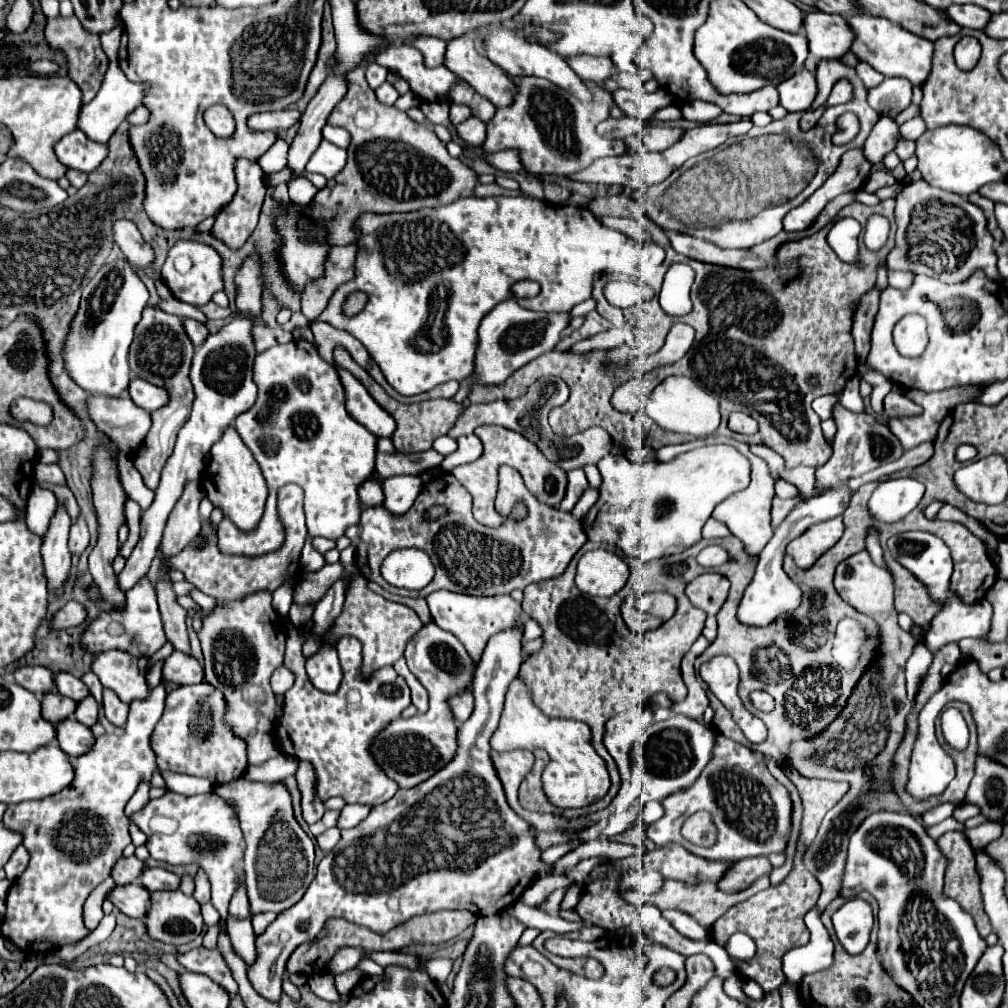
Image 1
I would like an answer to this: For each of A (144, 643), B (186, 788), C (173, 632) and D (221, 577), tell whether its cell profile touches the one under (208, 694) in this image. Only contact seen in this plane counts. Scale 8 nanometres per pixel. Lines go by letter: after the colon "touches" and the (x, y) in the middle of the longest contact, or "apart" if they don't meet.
A: apart
B: touches (189, 774)
C: apart
D: apart

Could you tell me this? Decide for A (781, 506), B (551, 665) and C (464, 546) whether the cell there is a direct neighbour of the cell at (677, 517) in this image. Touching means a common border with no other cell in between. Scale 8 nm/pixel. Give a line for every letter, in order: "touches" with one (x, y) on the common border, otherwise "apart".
A: apart
B: touches (663, 556)
C: touches (584, 532)

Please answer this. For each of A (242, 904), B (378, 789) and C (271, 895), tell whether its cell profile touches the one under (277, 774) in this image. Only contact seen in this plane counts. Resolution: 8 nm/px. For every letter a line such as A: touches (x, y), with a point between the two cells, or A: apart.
A: apart
B: touches (290, 755)
C: touches (260, 782)

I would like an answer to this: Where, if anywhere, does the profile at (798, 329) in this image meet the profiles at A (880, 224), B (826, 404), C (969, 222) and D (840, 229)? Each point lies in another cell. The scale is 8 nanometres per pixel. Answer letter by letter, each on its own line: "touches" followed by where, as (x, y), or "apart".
A: touches (879, 214)
B: touches (814, 409)
C: touches (886, 256)
D: touches (838, 255)

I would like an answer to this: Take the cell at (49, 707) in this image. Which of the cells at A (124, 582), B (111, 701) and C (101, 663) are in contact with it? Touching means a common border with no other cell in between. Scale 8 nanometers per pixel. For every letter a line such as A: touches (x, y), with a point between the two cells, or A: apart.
A: apart
B: apart
C: apart

